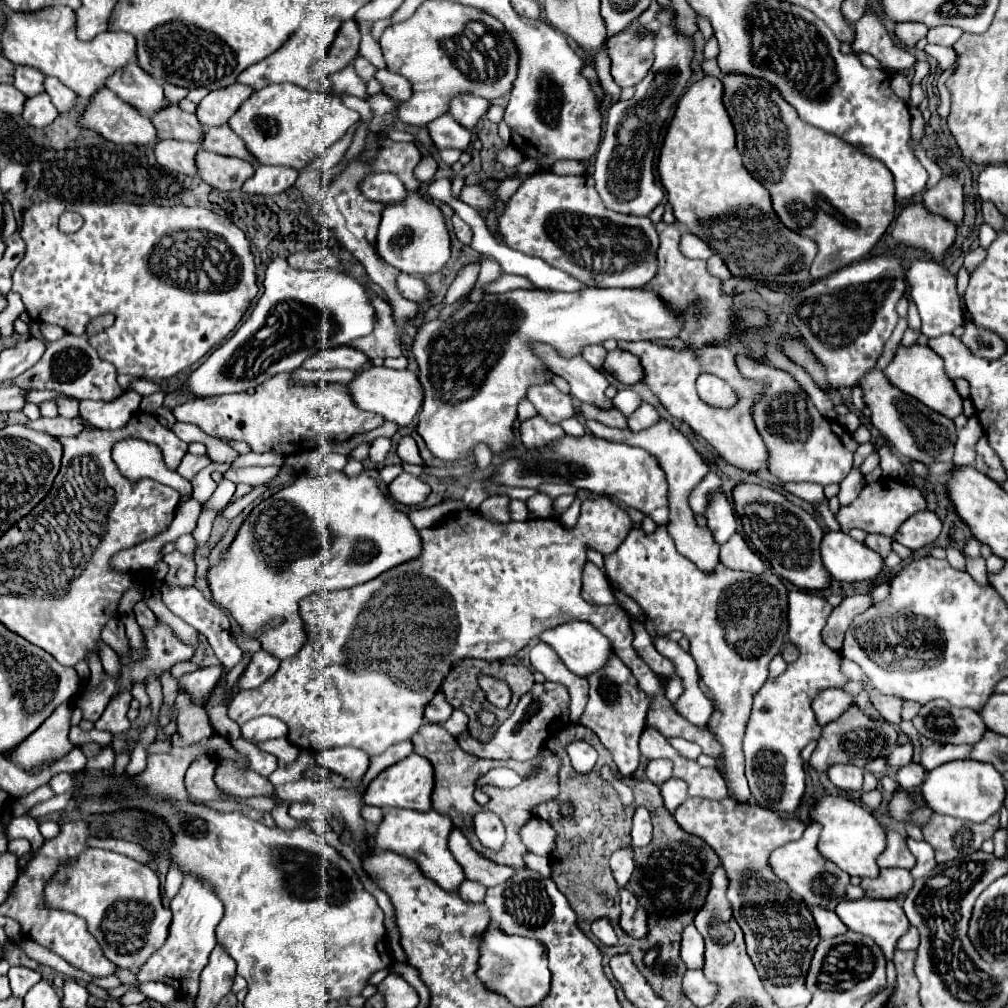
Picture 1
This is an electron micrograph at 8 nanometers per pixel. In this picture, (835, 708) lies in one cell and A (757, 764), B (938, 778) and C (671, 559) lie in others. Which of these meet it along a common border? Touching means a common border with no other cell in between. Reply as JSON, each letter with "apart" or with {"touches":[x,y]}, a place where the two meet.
{"A":{"touches":[812,702]},"B":"apart","C":"apart"}

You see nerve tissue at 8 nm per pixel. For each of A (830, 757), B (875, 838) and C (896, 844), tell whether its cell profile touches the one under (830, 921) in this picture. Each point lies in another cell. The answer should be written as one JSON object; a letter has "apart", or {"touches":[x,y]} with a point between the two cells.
{"A":"apart","B":"apart","C":"apart"}

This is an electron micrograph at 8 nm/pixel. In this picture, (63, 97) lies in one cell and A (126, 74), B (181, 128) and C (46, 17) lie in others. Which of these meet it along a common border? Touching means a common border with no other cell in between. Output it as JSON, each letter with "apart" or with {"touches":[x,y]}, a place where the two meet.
{"A":"apart","B":"apart","C":{"touches":[65,85]}}

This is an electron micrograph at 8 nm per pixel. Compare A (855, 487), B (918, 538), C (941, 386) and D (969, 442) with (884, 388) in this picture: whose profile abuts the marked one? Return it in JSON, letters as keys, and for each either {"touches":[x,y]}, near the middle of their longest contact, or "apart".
{"A":"apart","B":"apart","C":{"touches":[915,397]},"D":{"touches":[954,445]}}

